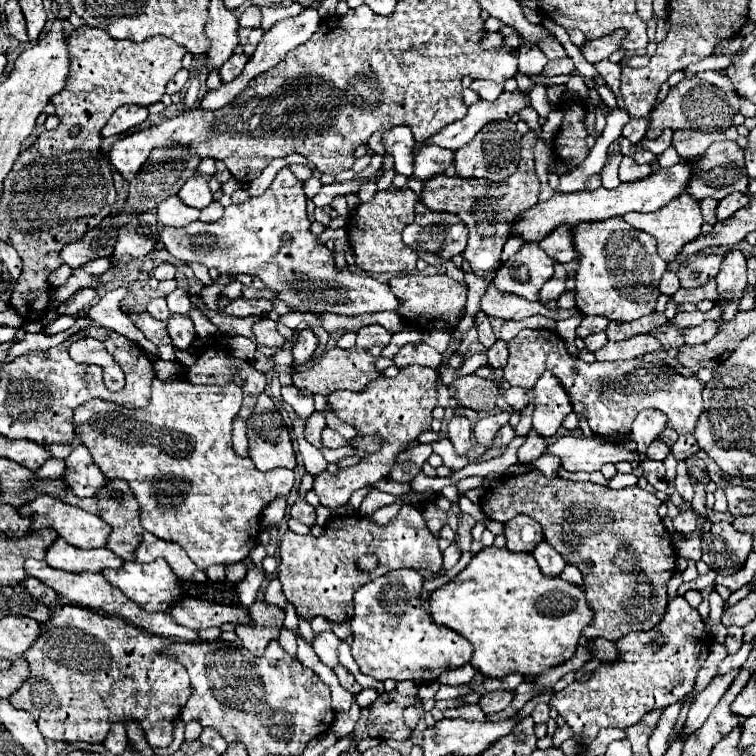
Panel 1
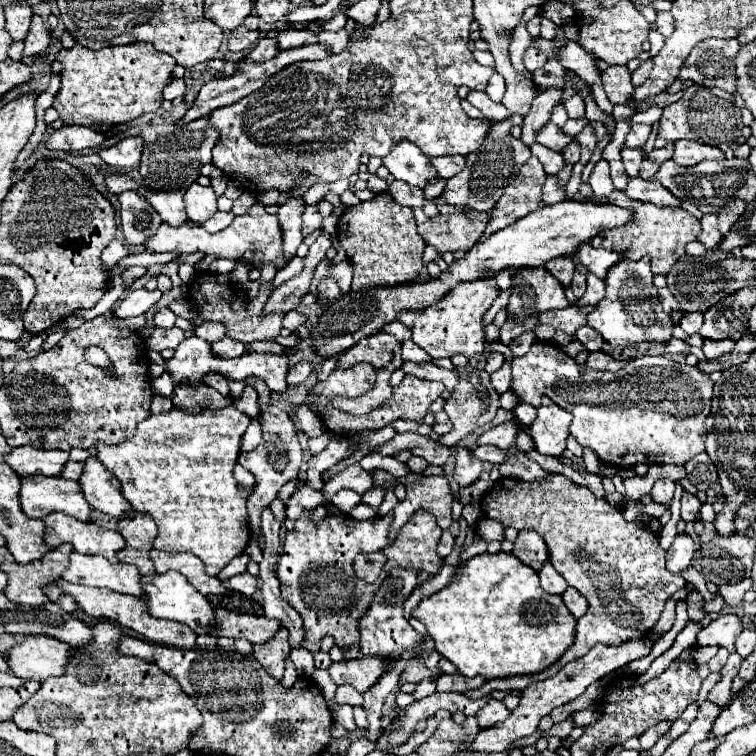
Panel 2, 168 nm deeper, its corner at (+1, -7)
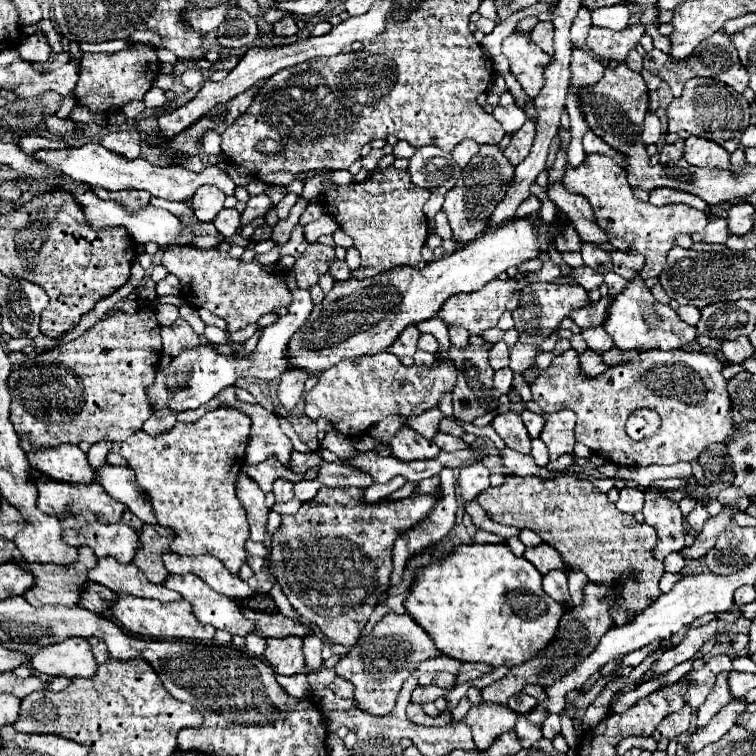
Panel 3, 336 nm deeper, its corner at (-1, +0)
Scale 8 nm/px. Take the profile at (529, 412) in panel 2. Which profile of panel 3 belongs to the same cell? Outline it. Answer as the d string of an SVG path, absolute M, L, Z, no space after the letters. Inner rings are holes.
M522 410L522 420L526 424L526 430L528 430L530 438L536 438L542 432L542 426L544 426L544 416L542 414L536 414L536 412L530 412L530 410Z

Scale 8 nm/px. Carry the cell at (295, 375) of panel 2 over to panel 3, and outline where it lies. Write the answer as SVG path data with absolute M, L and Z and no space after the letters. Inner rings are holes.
M290 368L288 372L282 374L280 386L278 386L278 400L282 402L284 408L294 408L296 402L300 400L304 392L304 382L306 382L306 372L298 372L298 368Z

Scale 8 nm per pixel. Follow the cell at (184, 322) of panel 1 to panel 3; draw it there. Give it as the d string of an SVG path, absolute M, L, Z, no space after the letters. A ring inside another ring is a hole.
M292 272L288 274L286 284L294 294L292 304L288 306L288 314L282 316L272 326L262 330L258 346L252 354L242 356L242 358L234 356L234 354L224 356L218 352L218 348L214 344L200 344L198 348L184 348L178 356L172 358L172 362L168 364L163 373L162 368L159 369L154 382L146 389L152 410L160 410L160 408L172 408L176 412L194 410L194 408L206 404L208 400L212 400L220 390L234 386L234 382L238 378L250 378L252 376L252 378L260 378L266 382L280 378L288 370L286 368L286 344L290 342L290 336L294 336L294 332L298 332L298 328L308 320L308 316L314 308L310 292L296 288Z

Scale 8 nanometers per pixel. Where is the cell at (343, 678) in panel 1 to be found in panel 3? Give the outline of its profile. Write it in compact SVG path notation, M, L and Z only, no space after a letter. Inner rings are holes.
M336 678L332 684L330 684L330 690L340 696L340 698L352 698L354 696L354 684L350 684L348 680L344 678Z

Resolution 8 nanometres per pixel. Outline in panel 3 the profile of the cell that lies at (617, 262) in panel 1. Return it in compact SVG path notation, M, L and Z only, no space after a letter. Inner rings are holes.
M640 274L634 276L634 280L630 280L628 286L624 288L624 292L608 304L604 330L612 336L614 346L618 346L620 350L634 350L634 348L674 350L690 344L696 336L696 326L686 326L684 320L680 320L678 314L668 304L654 302L650 288L644 284Z

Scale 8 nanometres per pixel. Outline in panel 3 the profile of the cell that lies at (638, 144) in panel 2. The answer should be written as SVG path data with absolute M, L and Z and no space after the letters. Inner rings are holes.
M650 110L646 114L646 120L644 120L644 130L642 130L642 142L648 146L648 144L656 144L660 140L660 134L662 134L662 126L660 126L660 120L658 116Z

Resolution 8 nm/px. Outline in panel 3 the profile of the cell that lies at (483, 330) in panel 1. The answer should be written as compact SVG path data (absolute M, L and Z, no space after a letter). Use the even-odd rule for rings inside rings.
M496 342L492 348L490 348L490 366L494 370L500 370L500 368L508 368L508 346L504 342Z

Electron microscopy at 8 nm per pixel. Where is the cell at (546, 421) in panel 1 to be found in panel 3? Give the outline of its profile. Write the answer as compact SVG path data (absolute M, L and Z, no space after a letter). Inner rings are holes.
M562 408L562 412L546 414L546 424L540 438L548 446L550 460L574 452L574 424L576 414L570 412L568 408Z

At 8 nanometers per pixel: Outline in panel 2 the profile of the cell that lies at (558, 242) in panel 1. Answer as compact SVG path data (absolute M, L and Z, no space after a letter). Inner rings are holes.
M584 243L578 247L576 257L582 261L582 265L592 271L596 277L606 279L606 273L612 265L616 265L620 261L620 255L616 255L614 251L608 249L594 249L592 245Z

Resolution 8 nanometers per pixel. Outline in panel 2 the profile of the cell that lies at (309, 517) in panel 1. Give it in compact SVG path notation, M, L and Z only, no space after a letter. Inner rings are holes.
M300 487L294 491L294 495L286 503L286 517L288 519L298 519L302 511L306 509L316 509L318 505L324 505L324 495L322 491L314 491L312 487Z

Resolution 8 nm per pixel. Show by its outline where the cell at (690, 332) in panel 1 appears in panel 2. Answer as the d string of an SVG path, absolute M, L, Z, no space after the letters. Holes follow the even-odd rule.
M706 339L704 347L702 347L706 359L722 357L726 353L732 353L732 349L734 349L734 341L728 341L728 339L724 339L724 341L710 341L710 339Z

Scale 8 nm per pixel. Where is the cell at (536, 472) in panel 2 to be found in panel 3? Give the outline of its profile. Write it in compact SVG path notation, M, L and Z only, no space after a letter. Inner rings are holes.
M502 412L492 420L492 428L496 434L506 442L508 448L530 454L530 436L526 432L526 426L522 424L522 418L518 412Z

